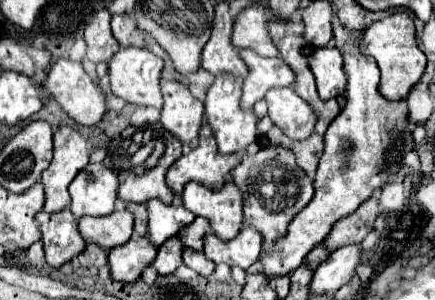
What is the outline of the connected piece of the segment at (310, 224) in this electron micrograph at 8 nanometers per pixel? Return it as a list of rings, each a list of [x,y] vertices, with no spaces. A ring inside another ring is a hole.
[[[338,18],[332,20],[332,32],[336,38],[336,48],[340,48],[340,52],[344,54],[348,102],[326,132],[324,154],[314,176],[314,198],[290,222],[286,238],[280,238],[280,242],[274,244],[274,252],[262,258],[266,276],[284,276],[296,270],[304,262],[306,254],[328,236],[334,222],[352,214],[364,200],[372,196],[374,190],[388,184],[392,176],[402,168],[404,154],[414,150],[414,138],[410,130],[412,120],[408,116],[406,100],[392,102],[378,92],[380,70],[376,60],[360,52],[358,42],[354,42],[358,38],[354,38],[352,30],[348,30]]]

